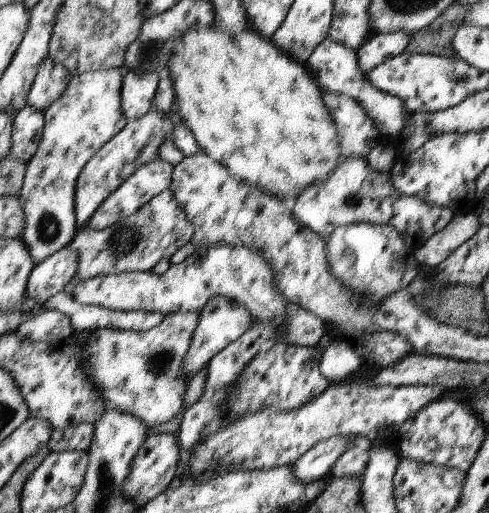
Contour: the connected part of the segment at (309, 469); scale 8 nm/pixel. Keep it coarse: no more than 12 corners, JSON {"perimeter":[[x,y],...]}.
{"perimeter":[[350,435],[318,442],[290,465],[302,487],[330,476]]}

